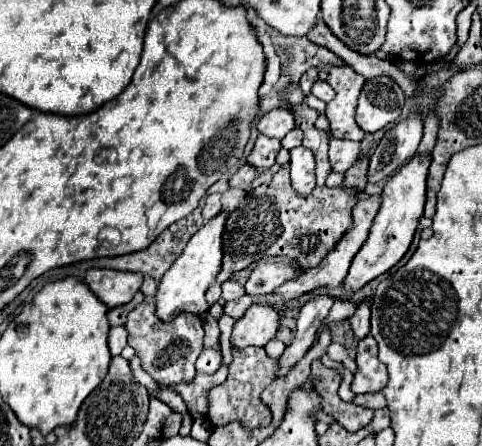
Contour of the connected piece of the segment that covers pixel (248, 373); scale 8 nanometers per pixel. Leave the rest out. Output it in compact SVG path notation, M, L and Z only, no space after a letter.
M232 346L232 364L230 364L228 378L208 392L206 420L212 426L226 426L226 424L238 420L248 430L258 428L258 426L268 426L272 422L272 412L260 400L260 394L266 386L270 386L278 378L276 376L278 370L280 370L280 358L268 356L264 348L258 348L258 346L236 348L236 346Z

